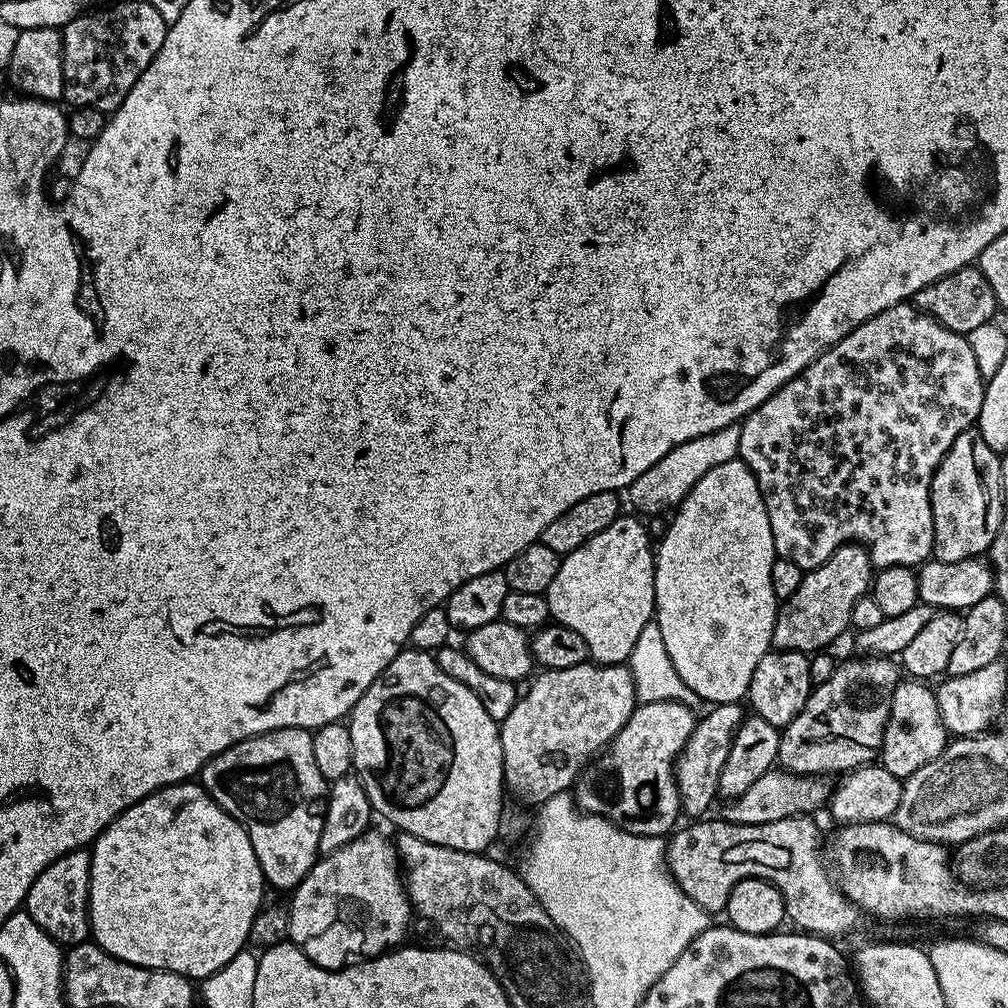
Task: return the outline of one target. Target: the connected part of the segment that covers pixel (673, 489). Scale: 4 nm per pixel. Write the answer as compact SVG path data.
M731 424L722 430L714 430L714 434L704 434L694 438L690 442L682 442L666 458L654 462L646 474L642 474L626 490L626 496L632 499L632 504L637 508L635 511L649 512L656 516L659 512L675 510L680 503L690 494L694 482L706 474L706 470L714 470L714 466L722 466L722 462L730 462L737 459L740 454L740 424Z

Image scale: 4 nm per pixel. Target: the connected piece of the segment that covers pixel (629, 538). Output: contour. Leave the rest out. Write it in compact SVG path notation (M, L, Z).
M622 514L602 534L594 534L590 542L578 546L569 556L563 557L546 593L550 617L555 623L575 630L586 641L588 655L597 664L622 664L634 650L642 626L653 623L656 611L654 598L654 574L656 558L654 540L648 537L644 524L635 515Z

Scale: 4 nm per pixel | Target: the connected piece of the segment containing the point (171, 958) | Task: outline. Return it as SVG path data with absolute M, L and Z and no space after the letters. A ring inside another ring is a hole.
M203 783L171 784L169 788L160 788L154 794L142 798L137 804L127 808L121 816L117 816L96 837L91 845L90 855L92 865L88 883L88 926L91 939L102 950L106 950L106 954L122 962L130 962L134 966L177 972L193 982L201 982L215 971L221 970L222 966L226 966L236 954L245 951L249 943L250 922L254 922L254 914L258 914L258 902L262 902L264 897L266 881L258 866L254 846L250 846L250 838L246 830L233 816L226 814L226 810L222 810L218 802L214 802L211 794L204 789Z

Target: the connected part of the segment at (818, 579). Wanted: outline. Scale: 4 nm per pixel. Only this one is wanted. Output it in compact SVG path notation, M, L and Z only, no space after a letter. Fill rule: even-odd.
M844 544L822 566L805 571L802 586L779 605L772 643L782 652L815 654L827 649L844 631L849 631L854 606L872 587L874 565L863 544Z

